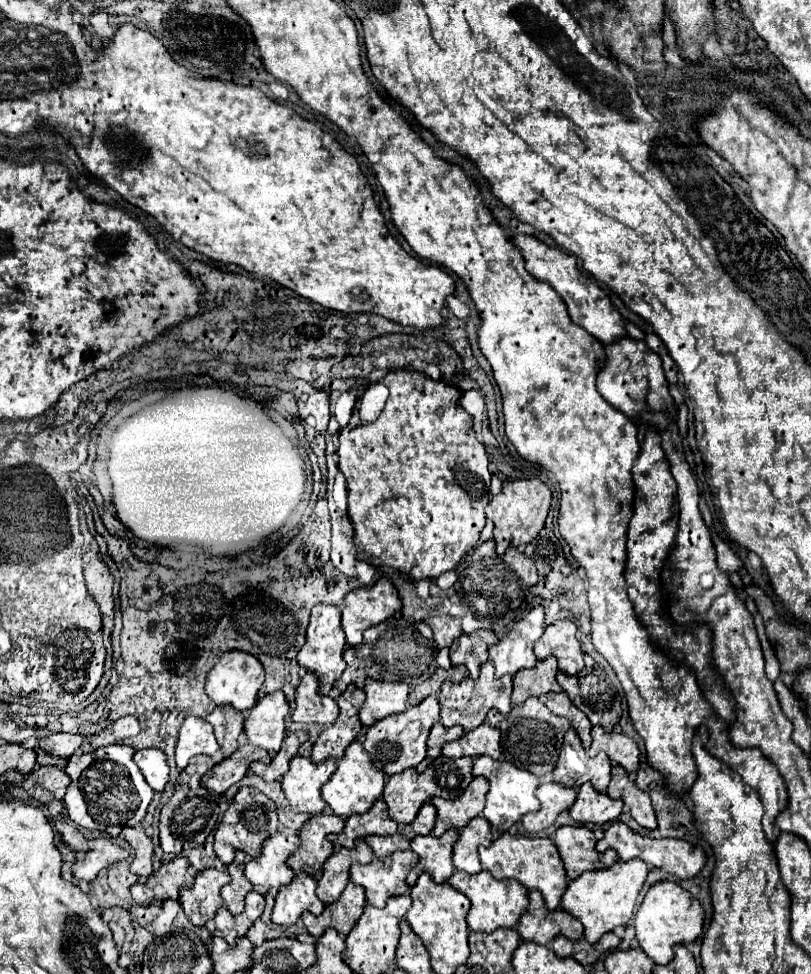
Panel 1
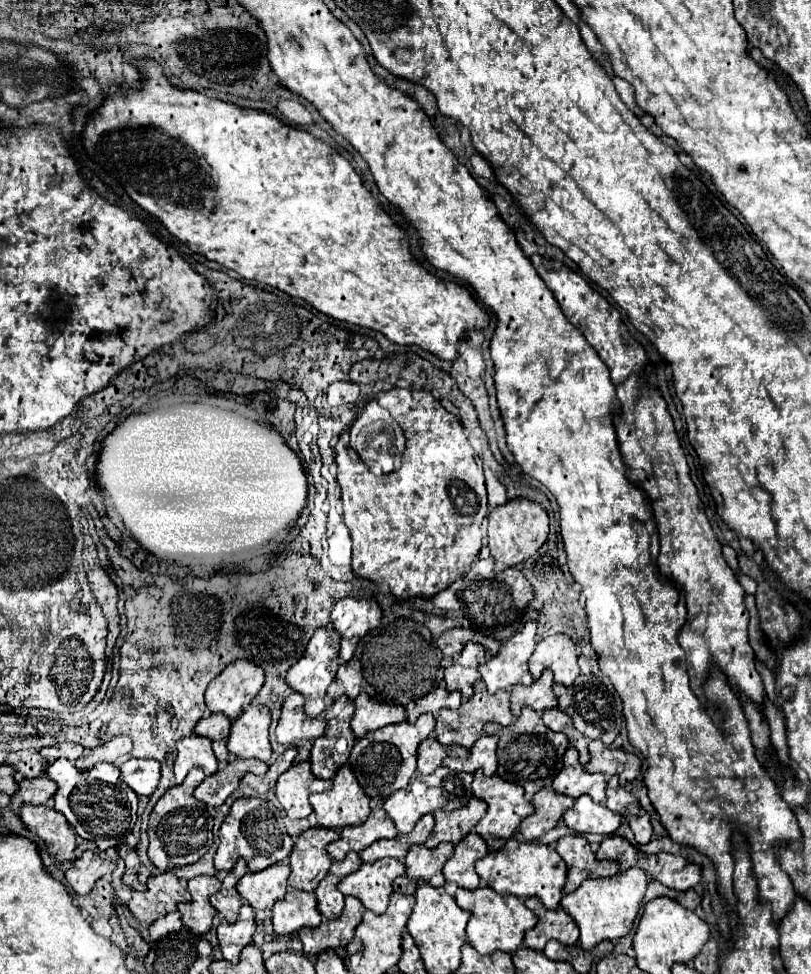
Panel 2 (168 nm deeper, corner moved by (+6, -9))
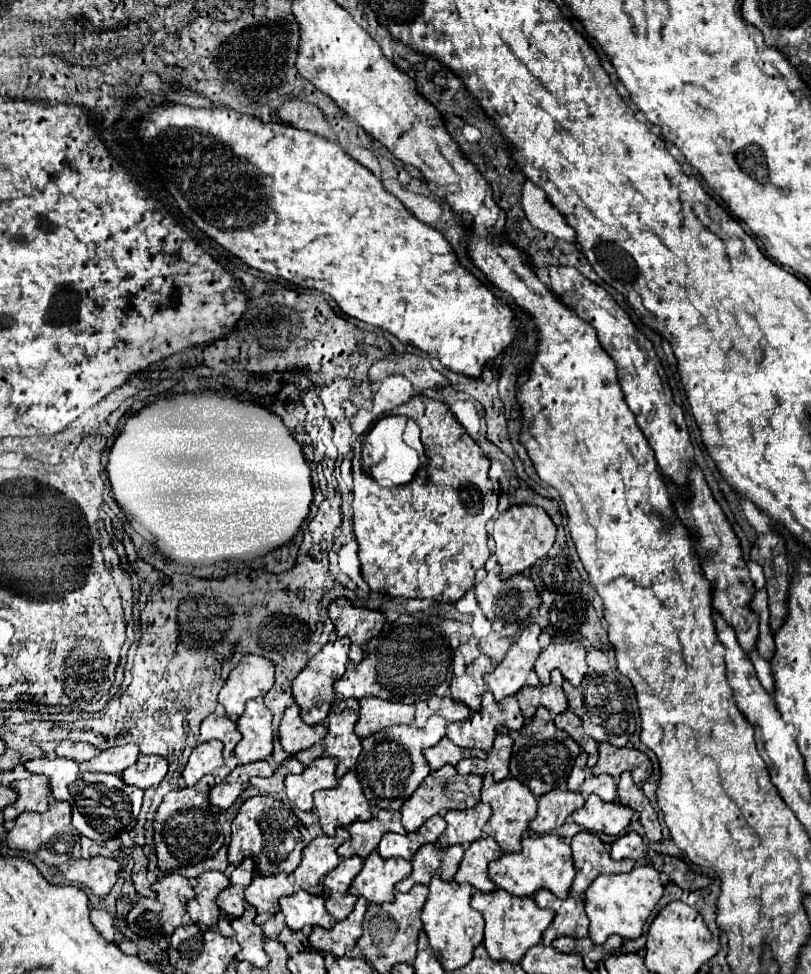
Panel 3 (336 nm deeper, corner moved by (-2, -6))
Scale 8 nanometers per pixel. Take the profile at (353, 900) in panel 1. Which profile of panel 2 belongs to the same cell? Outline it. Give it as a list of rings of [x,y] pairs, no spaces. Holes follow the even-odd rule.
[[[346,897],[344,911],[338,919],[324,921],[320,927],[310,929],[302,927],[300,929],[300,940],[303,944],[303,951],[306,955],[318,956],[326,949],[338,949],[346,947],[348,941],[354,937],[354,929],[358,921],[362,919],[364,905],[356,897]]]

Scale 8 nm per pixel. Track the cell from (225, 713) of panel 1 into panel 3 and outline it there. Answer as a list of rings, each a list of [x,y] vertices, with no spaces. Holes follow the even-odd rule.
[[[216,714],[206,716],[200,726],[198,742],[206,742],[206,740],[214,740],[214,738],[224,744],[224,758],[228,758],[234,752],[236,742],[240,740],[236,722],[232,722],[228,716],[216,716]]]

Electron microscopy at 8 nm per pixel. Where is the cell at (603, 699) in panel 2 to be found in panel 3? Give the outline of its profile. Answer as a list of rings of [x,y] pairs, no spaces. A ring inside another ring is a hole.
[[[610,658],[610,668],[604,674],[588,672],[580,686],[572,686],[570,682],[564,682],[564,694],[568,698],[568,708],[580,716],[584,724],[584,732],[592,736],[596,742],[626,746],[630,742],[630,736],[640,728],[640,712],[636,700],[632,698],[634,696],[632,682],[618,672],[614,658]]]

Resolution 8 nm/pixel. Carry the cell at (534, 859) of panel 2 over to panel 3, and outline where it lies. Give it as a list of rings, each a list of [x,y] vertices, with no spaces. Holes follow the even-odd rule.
[[[544,834],[544,836],[522,838],[522,850],[512,854],[502,854],[498,860],[490,862],[488,874],[498,888],[506,890],[512,896],[534,896],[538,890],[546,888],[556,898],[564,900],[570,894],[570,886],[576,872],[572,864],[570,844],[556,834]]]

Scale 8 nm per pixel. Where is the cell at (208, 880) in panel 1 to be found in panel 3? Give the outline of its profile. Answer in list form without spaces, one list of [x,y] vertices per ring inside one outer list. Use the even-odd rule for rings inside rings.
[[[204,872],[196,880],[196,898],[188,902],[188,914],[196,926],[212,928],[220,916],[216,896],[228,886],[228,878],[222,872]]]

